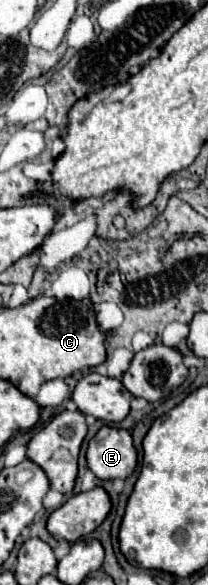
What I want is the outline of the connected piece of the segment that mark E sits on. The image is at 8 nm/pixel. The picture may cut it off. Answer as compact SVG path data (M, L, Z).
M102 426L90 440L86 452L88 468L100 480L114 480L130 476L138 466L138 452L132 434L124 428Z

